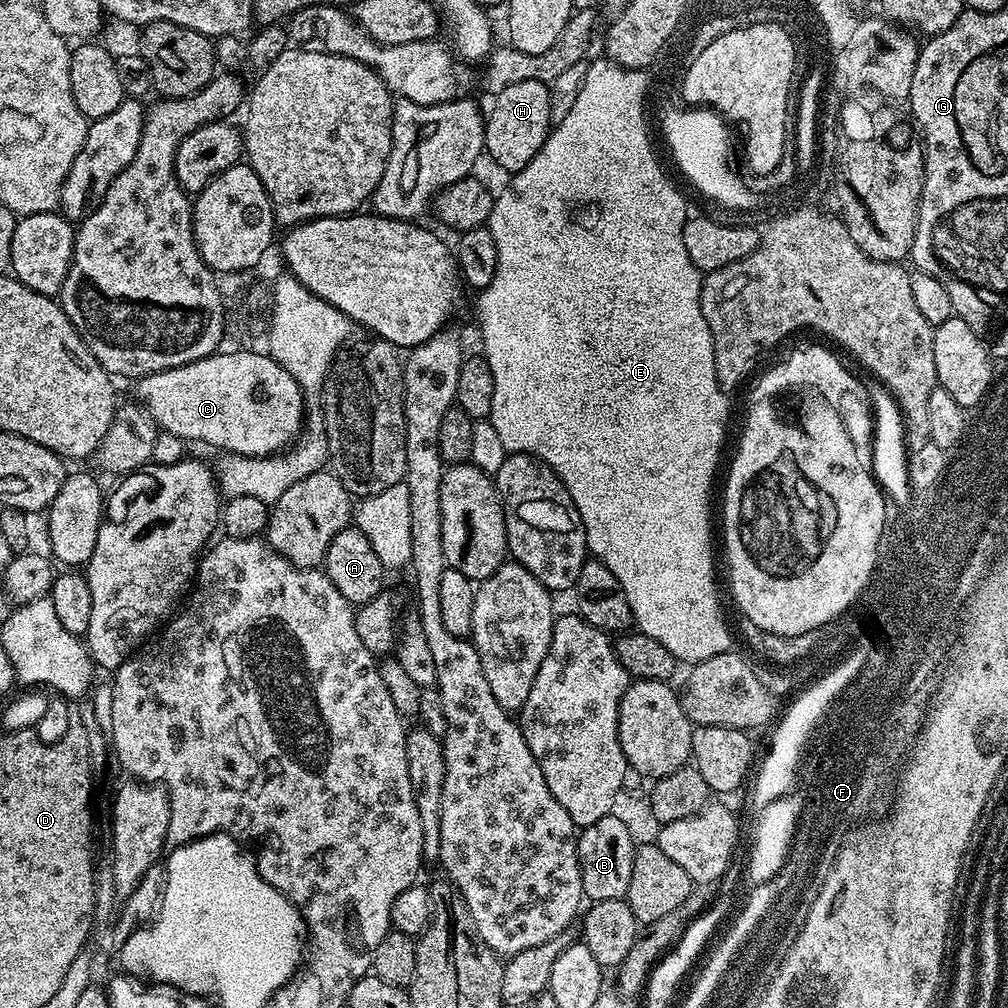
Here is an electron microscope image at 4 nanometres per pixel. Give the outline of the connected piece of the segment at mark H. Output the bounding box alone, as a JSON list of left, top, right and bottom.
[484,80,553,174]

